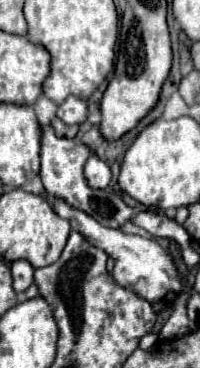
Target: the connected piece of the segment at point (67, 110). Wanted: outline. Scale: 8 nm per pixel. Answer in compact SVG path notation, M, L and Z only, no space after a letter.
M69 96L57 110L57 116L65 124L83 124L87 120L87 100Z

